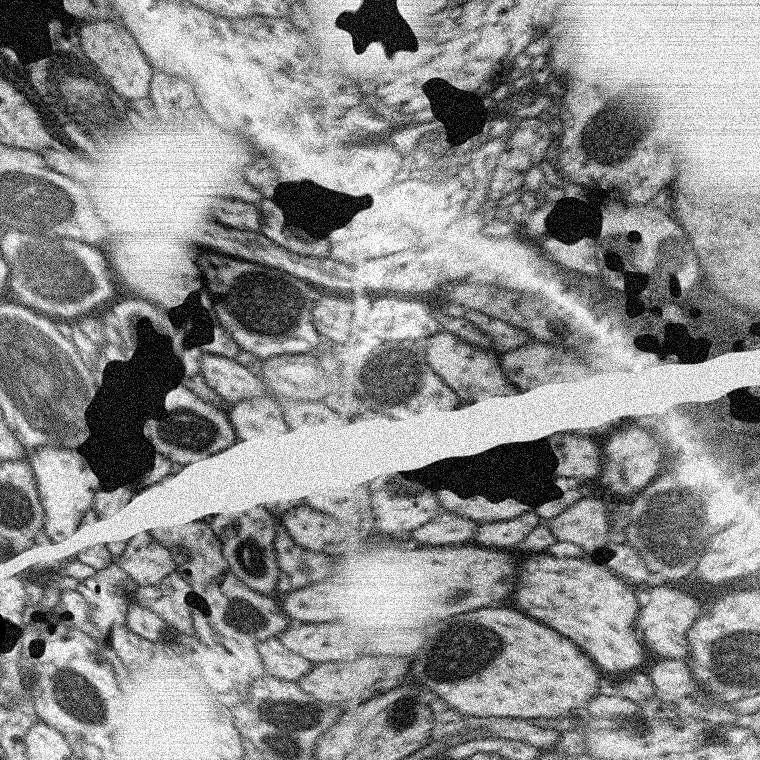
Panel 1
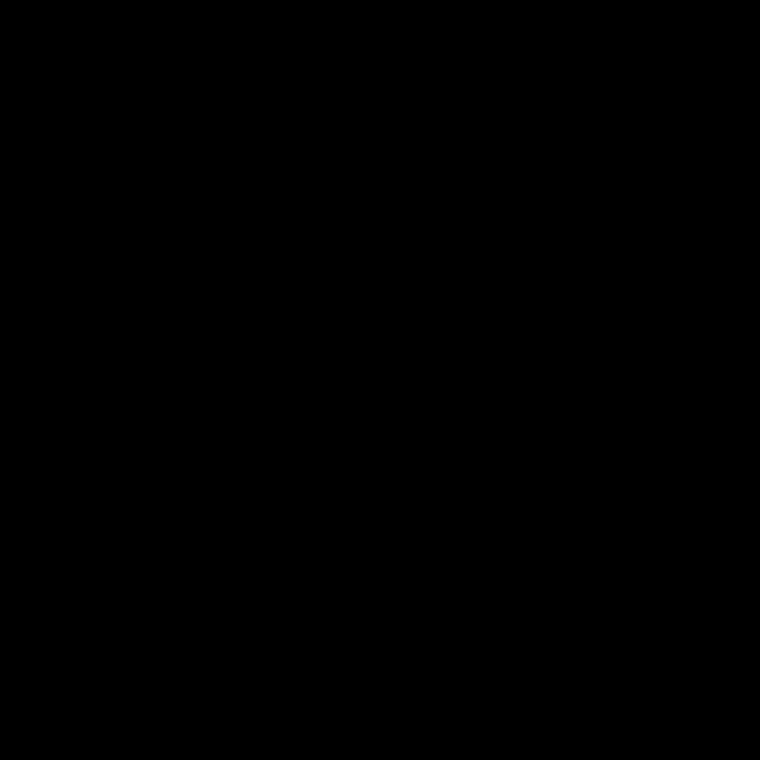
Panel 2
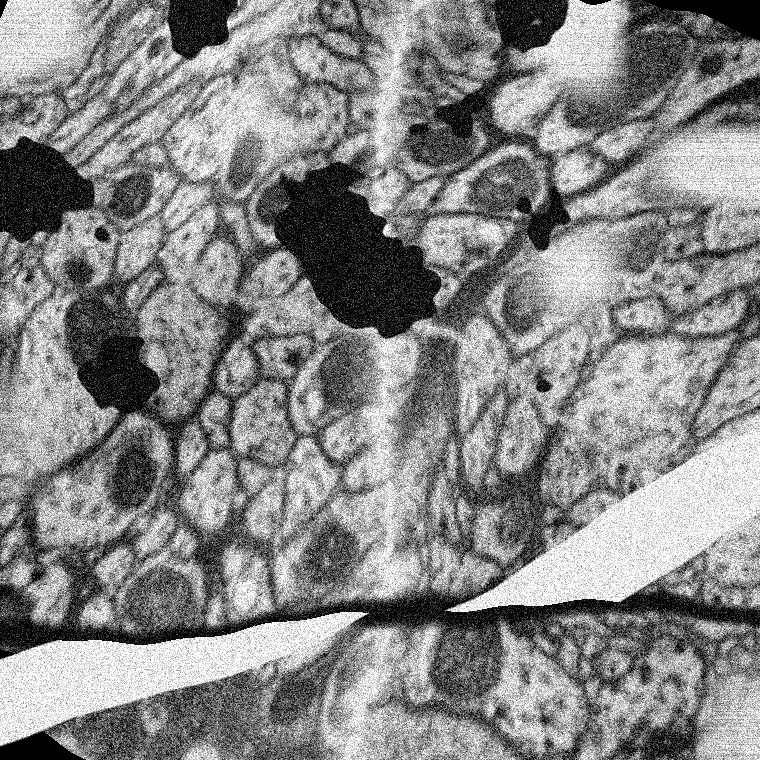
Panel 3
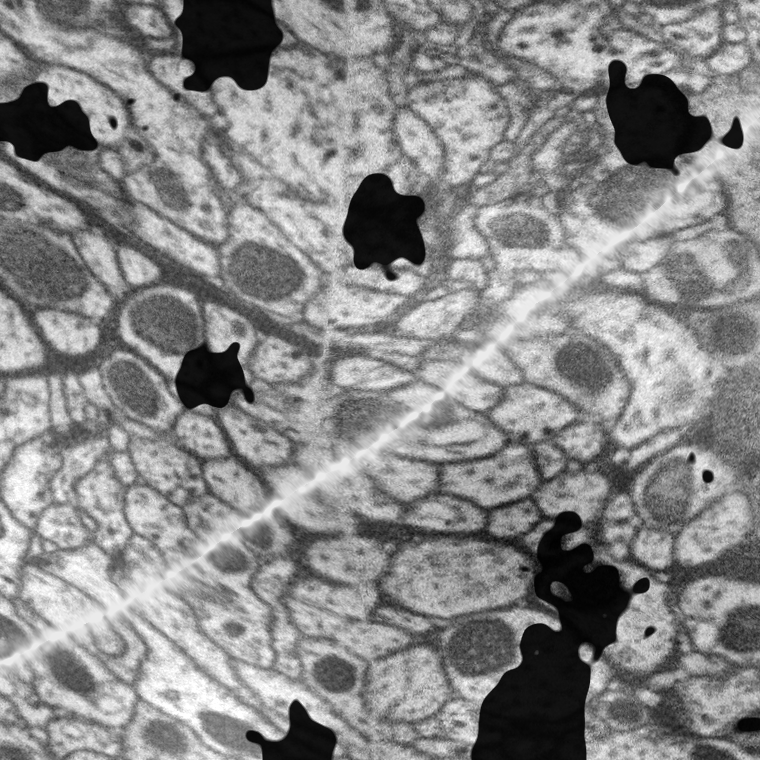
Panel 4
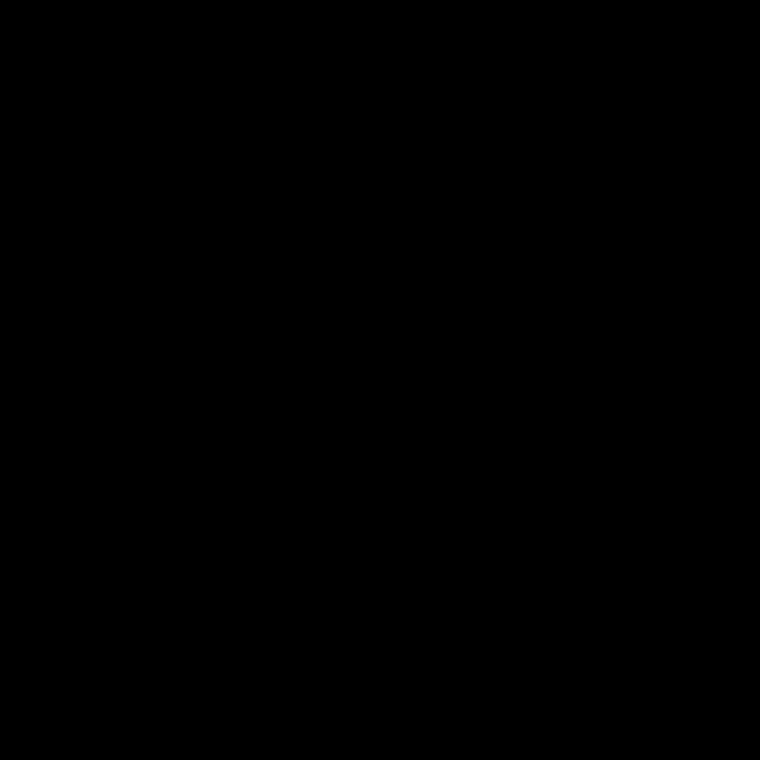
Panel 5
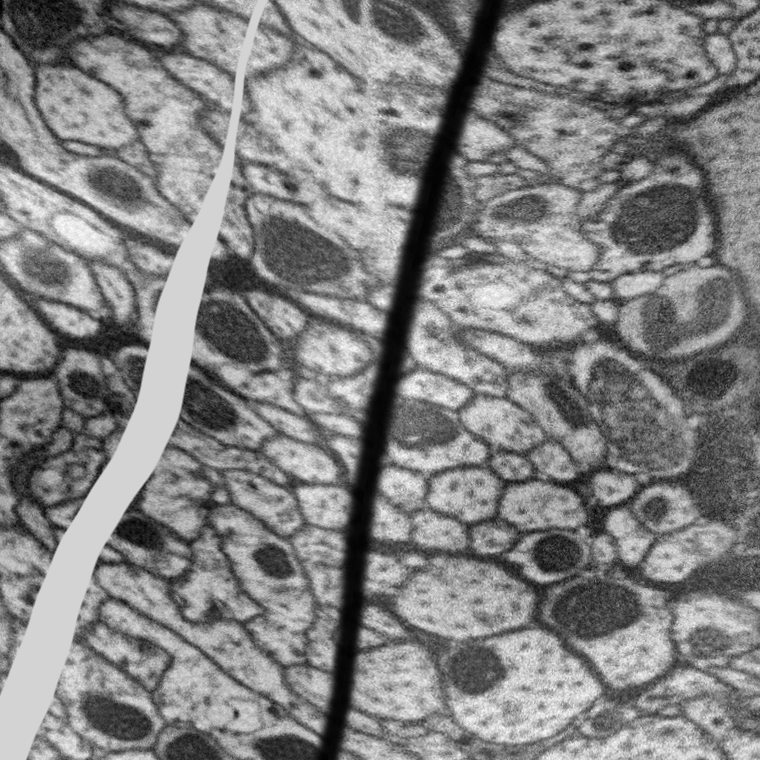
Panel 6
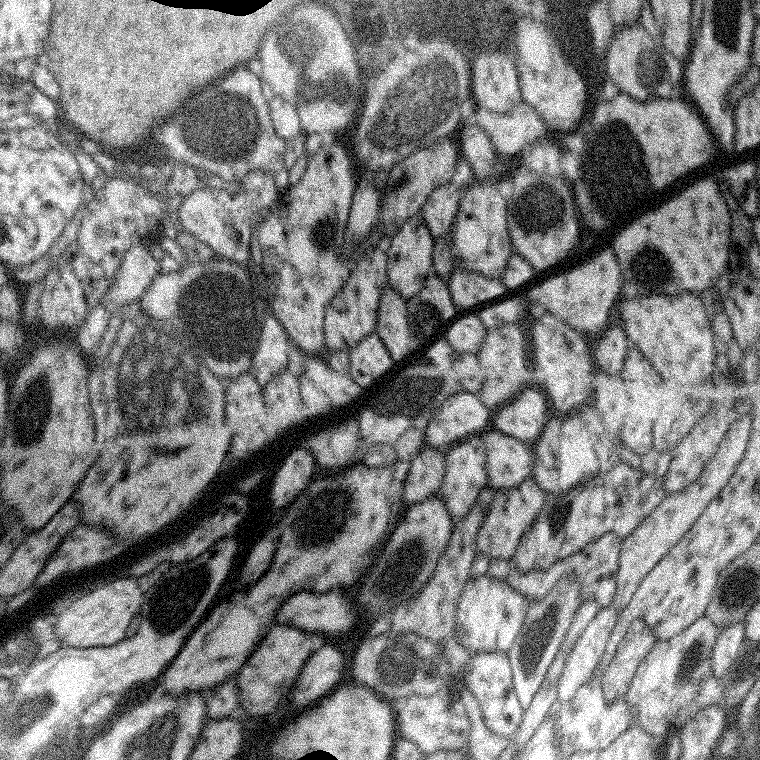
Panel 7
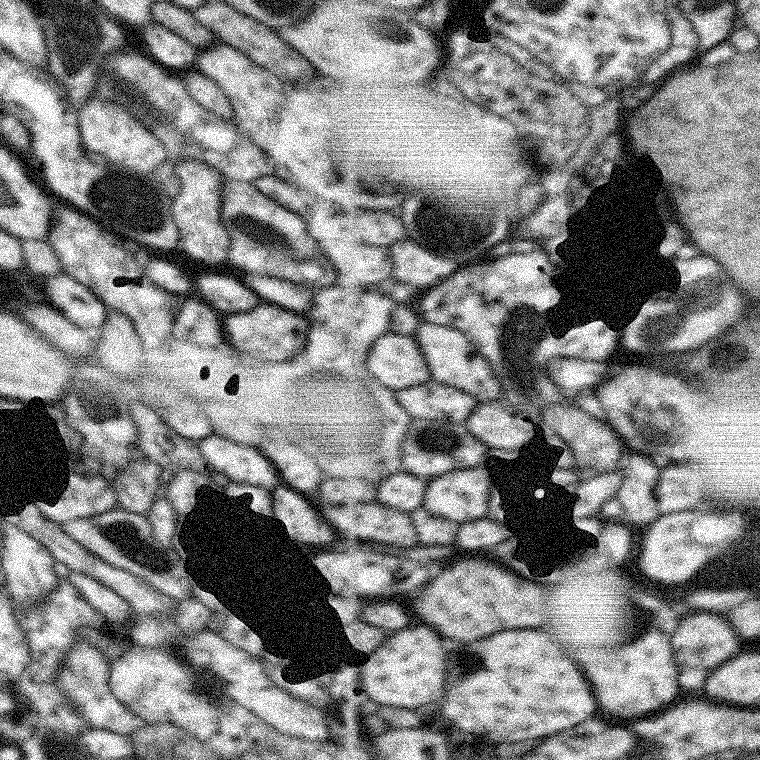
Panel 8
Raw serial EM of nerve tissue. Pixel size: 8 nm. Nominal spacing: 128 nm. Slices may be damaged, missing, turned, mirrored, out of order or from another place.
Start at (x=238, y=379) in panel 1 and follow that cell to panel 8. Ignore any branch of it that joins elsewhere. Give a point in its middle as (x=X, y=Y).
(x=243, y=464)

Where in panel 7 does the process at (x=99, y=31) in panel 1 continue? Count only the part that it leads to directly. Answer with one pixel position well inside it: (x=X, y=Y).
(x=95, y=620)

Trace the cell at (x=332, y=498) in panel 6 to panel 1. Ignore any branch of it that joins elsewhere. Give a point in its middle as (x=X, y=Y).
(x=260, y=420)

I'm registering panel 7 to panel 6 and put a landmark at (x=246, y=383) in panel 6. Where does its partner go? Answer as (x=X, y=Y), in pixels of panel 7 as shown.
(x=375, y=511)

